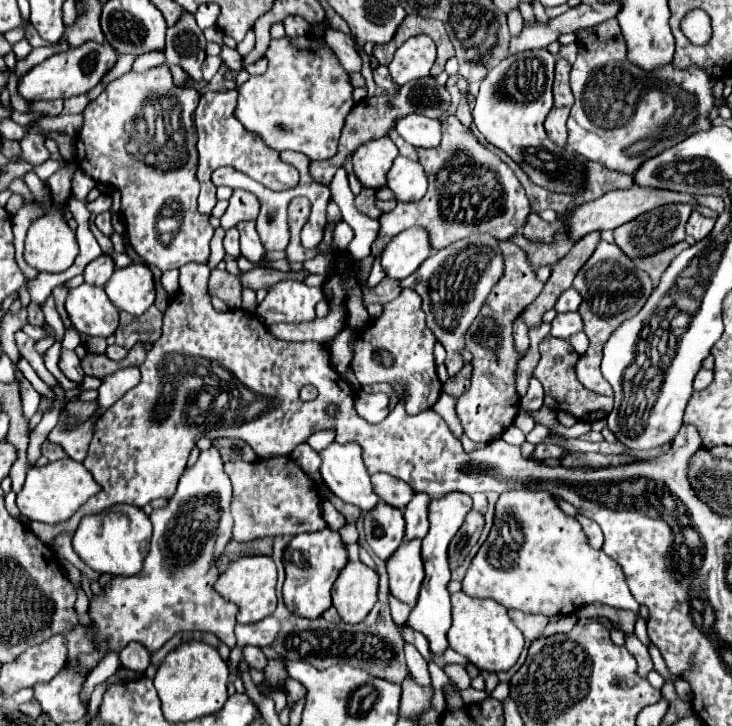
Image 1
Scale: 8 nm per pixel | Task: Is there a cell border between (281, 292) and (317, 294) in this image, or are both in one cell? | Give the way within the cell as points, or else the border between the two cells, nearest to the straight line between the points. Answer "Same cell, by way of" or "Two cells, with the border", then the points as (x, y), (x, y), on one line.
Same cell, by way of (298, 294)

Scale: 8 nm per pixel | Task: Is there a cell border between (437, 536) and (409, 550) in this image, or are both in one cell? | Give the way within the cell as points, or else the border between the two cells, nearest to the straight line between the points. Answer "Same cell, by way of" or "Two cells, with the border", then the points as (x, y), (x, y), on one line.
Two cells, with the border (413, 607), (416, 606), (419, 597), (419, 592), (421, 589), (421, 584), (423, 583), (425, 577), (423, 559), (421, 556), (422, 540)

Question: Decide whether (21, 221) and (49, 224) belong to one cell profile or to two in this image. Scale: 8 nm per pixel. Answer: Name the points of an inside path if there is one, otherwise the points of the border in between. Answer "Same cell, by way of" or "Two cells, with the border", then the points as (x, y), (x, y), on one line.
Two cells, with the border (40, 273), (37, 269), (26, 263), (23, 256), (24, 242), (30, 225), (40, 219), (40, 217), (43, 217), (47, 212)

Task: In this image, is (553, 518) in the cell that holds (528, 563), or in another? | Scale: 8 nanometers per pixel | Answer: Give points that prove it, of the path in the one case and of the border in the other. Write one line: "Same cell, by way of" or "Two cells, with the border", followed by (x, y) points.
Same cell, by way of (544, 542)

